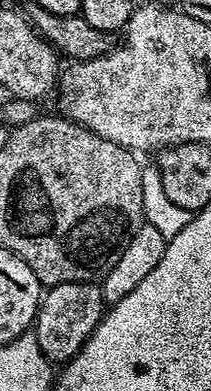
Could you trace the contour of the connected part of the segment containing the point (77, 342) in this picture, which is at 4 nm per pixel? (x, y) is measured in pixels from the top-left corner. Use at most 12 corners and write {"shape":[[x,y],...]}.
{"shape":[[99,283],[53,284],[34,335],[56,366],[73,360],[106,311]]}

